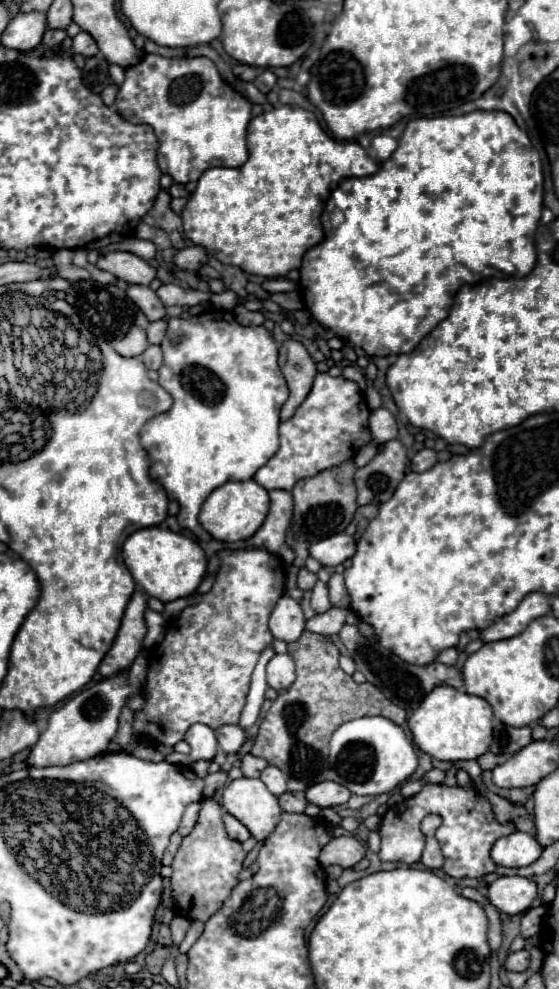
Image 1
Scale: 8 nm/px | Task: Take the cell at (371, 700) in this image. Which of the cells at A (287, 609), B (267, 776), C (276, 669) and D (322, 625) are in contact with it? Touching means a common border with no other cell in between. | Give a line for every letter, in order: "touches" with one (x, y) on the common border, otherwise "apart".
A: touches (296, 638)
B: touches (283, 774)
C: touches (294, 671)
D: touches (317, 632)

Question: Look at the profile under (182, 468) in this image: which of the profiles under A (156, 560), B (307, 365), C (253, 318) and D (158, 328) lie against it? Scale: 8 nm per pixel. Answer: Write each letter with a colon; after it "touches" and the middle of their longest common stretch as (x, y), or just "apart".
A: touches (191, 535)
B: touches (285, 382)
C: touches (244, 324)
D: touches (165, 334)

